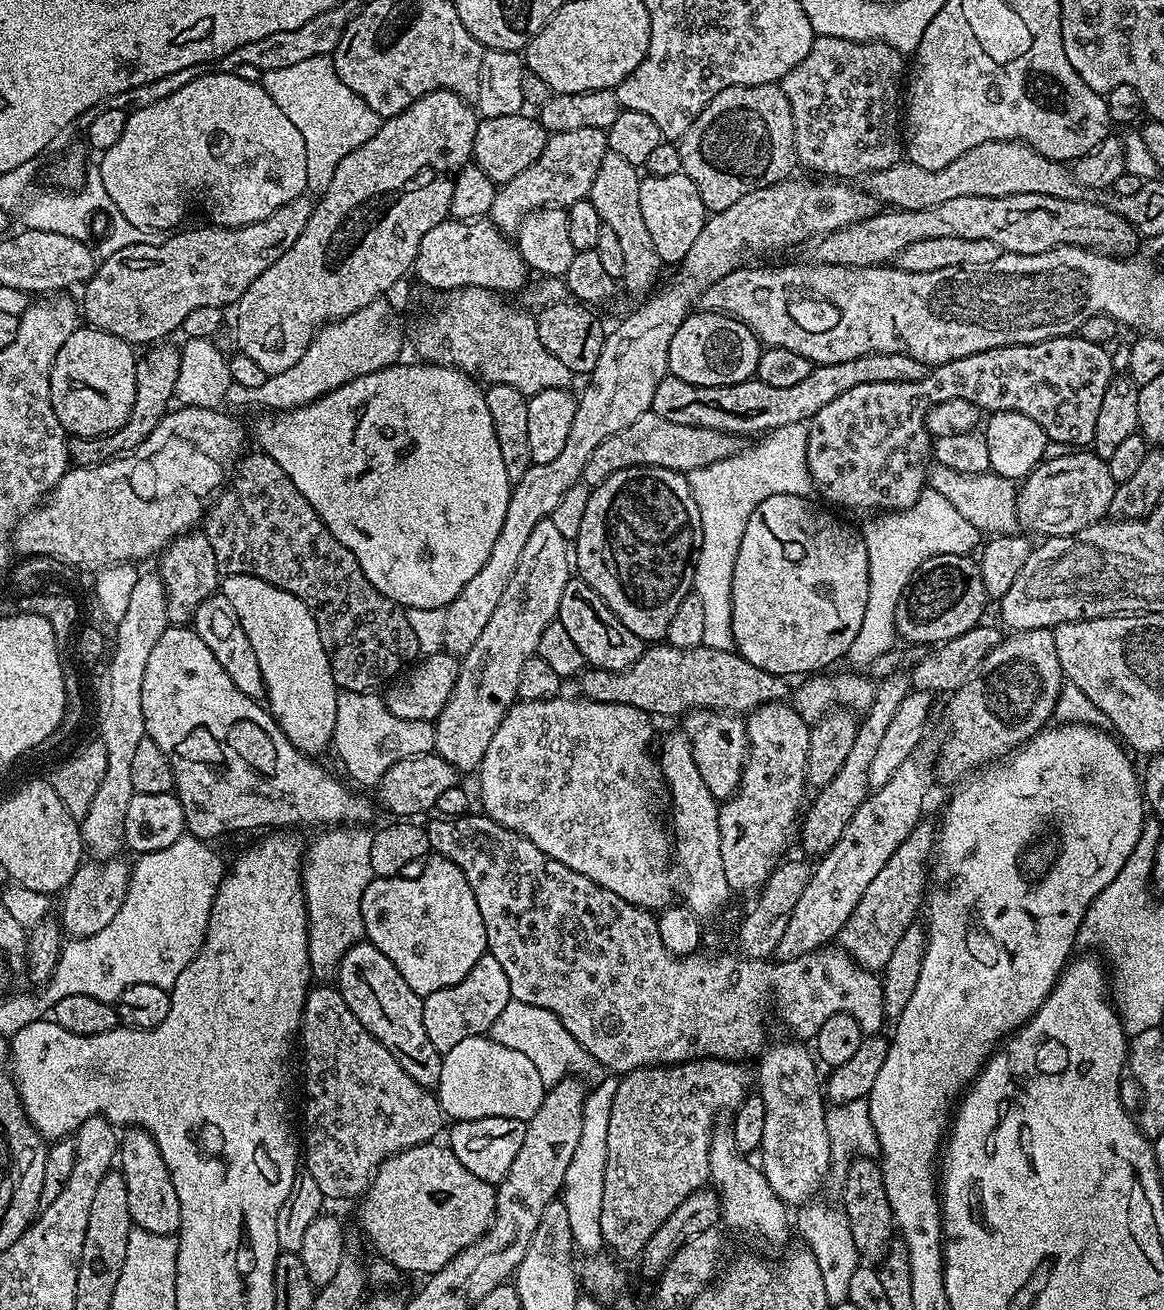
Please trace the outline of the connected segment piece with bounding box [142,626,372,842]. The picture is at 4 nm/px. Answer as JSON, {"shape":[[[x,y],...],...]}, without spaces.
{"shape":[[[169,626],[164,629],[163,634],[154,642],[150,650],[150,659],[146,661],[146,674],[142,674],[142,718],[144,719],[144,730],[148,737],[158,742],[158,750],[166,754],[172,771],[172,786],[174,795],[182,802],[184,811],[184,826],[187,835],[197,836],[205,842],[215,841],[215,836],[224,836],[227,832],[244,832],[247,828],[268,828],[264,830],[284,830],[288,824],[324,824],[320,826],[336,826],[344,822],[368,822],[372,816],[372,808],[360,796],[355,796],[348,788],[343,788],[330,773],[324,772],[320,762],[314,762],[313,757],[299,752],[286,738],[286,734],[278,726],[278,722],[272,717],[271,712],[260,700],[252,700],[234,682],[230,682],[230,674],[222,670],[218,658],[210,654],[210,646],[198,638],[196,629],[191,626]]]}

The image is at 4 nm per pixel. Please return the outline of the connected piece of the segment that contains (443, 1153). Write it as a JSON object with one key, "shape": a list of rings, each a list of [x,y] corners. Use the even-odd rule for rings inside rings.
{"shape":[[[429,1142],[407,1148],[404,1152],[396,1152],[390,1158],[382,1161],[380,1169],[374,1174],[374,1178],[371,1184],[368,1185],[364,1195],[359,1197],[359,1204],[360,1224],[364,1227],[369,1242],[380,1251],[377,1253],[383,1259],[389,1260],[401,1273],[424,1272],[423,1274],[431,1274],[442,1270],[442,1266],[446,1266],[446,1262],[450,1262],[459,1252],[466,1250],[466,1246],[472,1244],[479,1236],[483,1236],[485,1230],[492,1225],[492,1218],[496,1214],[496,1189],[482,1178],[478,1178],[478,1174],[470,1174],[470,1170],[466,1170],[466,1166],[462,1166],[462,1162],[458,1162],[458,1158],[453,1154],[451,1148],[440,1142]]]}

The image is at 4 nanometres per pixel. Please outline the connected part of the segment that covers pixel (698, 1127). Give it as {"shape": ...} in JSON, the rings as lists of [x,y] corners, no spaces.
{"shape":[[[701,1058],[685,1060],[683,1064],[635,1068],[619,1077],[606,1133],[606,1182],[602,1182],[600,1223],[604,1244],[612,1247],[617,1257],[639,1257],[646,1242],[650,1242],[650,1234],[674,1214],[686,1197],[701,1191],[709,1183],[712,1126],[721,1114],[727,1113],[724,1112],[727,1108],[739,1109],[749,1091],[748,1076],[740,1068],[743,1067],[734,1060]]]}

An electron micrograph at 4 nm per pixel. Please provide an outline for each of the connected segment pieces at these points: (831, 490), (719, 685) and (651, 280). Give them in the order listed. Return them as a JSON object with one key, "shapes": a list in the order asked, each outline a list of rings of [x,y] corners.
{"shapes":[[[[1079,334],[1052,336],[1048,340],[1039,340],[1036,344],[1011,344],[1005,348],[995,348],[978,354],[970,354],[966,358],[958,358],[954,362],[937,364],[929,371],[928,375],[923,376],[918,382],[866,382],[866,386],[854,386],[854,390],[846,390],[846,394],[834,398],[834,402],[822,406],[822,410],[818,410],[818,414],[812,417],[808,428],[808,472],[812,476],[815,487],[821,488],[825,498],[832,504],[841,504],[844,508],[880,508],[876,510],[911,508],[920,493],[925,491],[930,471],[930,464],[927,464],[927,460],[930,460],[934,440],[928,435],[928,427],[926,426],[928,411],[938,402],[946,402],[950,398],[962,398],[966,402],[975,404],[977,408],[988,414],[998,411],[1017,411],[1018,414],[1024,414],[1038,422],[1053,445],[1064,444],[1060,446],[1071,446],[1076,450],[1083,449],[1085,446],[1091,445],[1094,438],[1094,426],[1098,422],[1098,410],[1102,406],[1102,394],[1106,394],[1106,386],[1111,382],[1114,375],[1112,360],[1108,357],[1108,351],[1109,349],[1105,345],[1086,342]]],[[[656,642],[645,647],[644,652],[624,670],[608,670],[606,668],[585,667],[578,677],[578,683],[585,697],[598,702],[625,704],[640,708],[643,712],[660,716],[676,716],[694,708],[718,708],[722,712],[747,714],[762,704],[771,704],[785,699],[783,679],[771,676],[766,670],[754,666],[754,662],[746,662],[746,658],[733,650],[714,650],[713,648],[676,648],[667,642]]],[[[607,152],[602,158],[602,166],[598,166],[598,174],[590,186],[586,199],[594,202],[594,207],[602,214],[605,225],[614,230],[614,234],[617,235],[618,242],[622,246],[623,291],[625,288],[630,295],[644,298],[657,287],[656,279],[660,276],[662,262],[658,258],[658,250],[654,250],[654,241],[650,239],[646,222],[642,219],[642,206],[638,203],[641,179],[642,176],[637,165],[626,162],[626,158],[622,158],[618,154]]]]}

